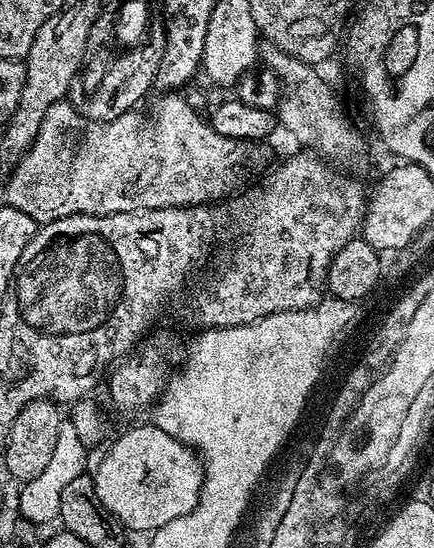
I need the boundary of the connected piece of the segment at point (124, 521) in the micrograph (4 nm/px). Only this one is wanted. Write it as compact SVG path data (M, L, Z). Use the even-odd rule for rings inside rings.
M155 424L132 426L125 434L120 434L112 442L112 447L104 454L100 467L94 470L96 495L122 525L125 531L148 530L154 532L178 516L186 516L200 503L200 489L204 483L203 465L192 447L182 445L174 436L166 436L162 428Z

